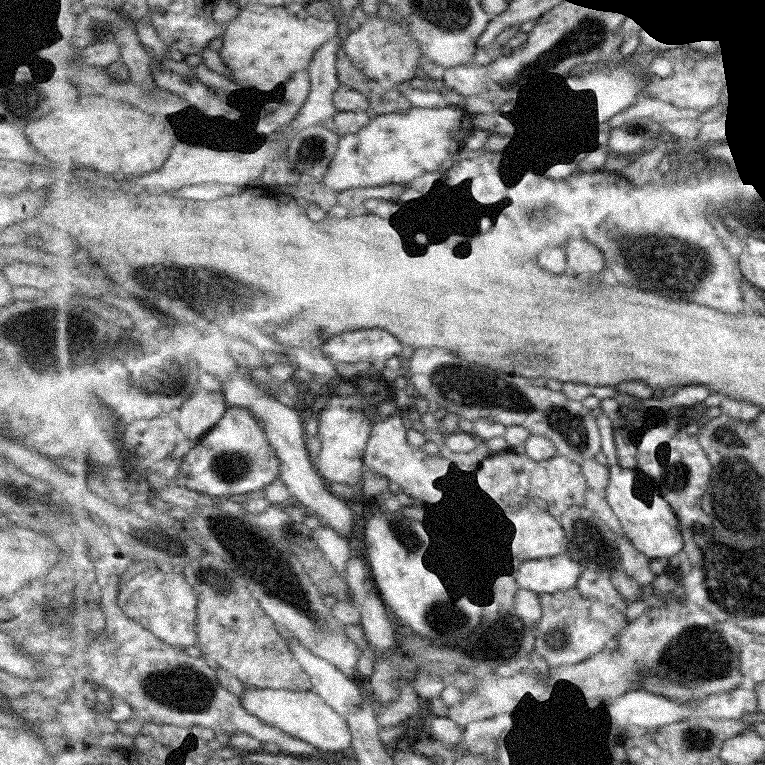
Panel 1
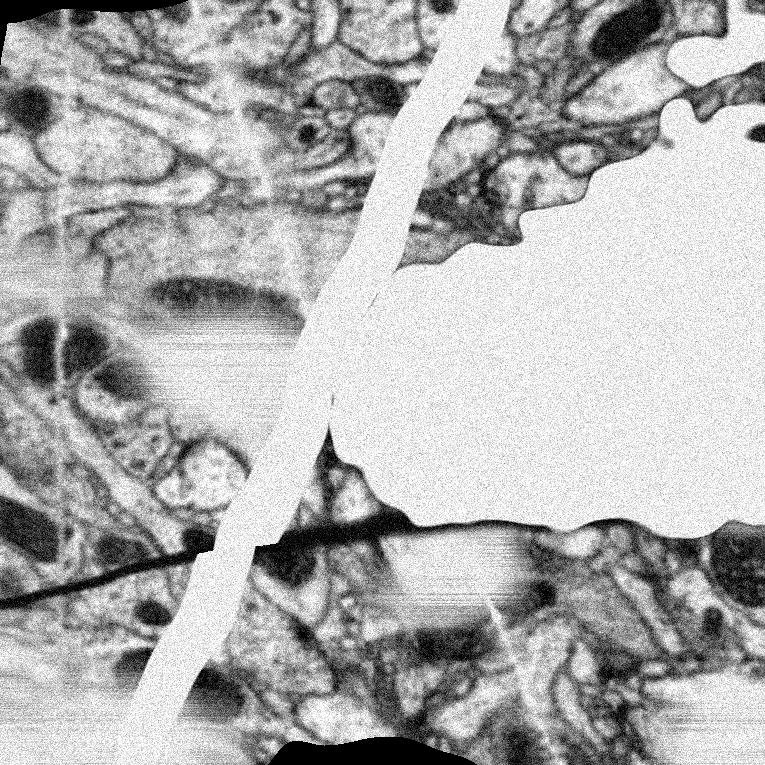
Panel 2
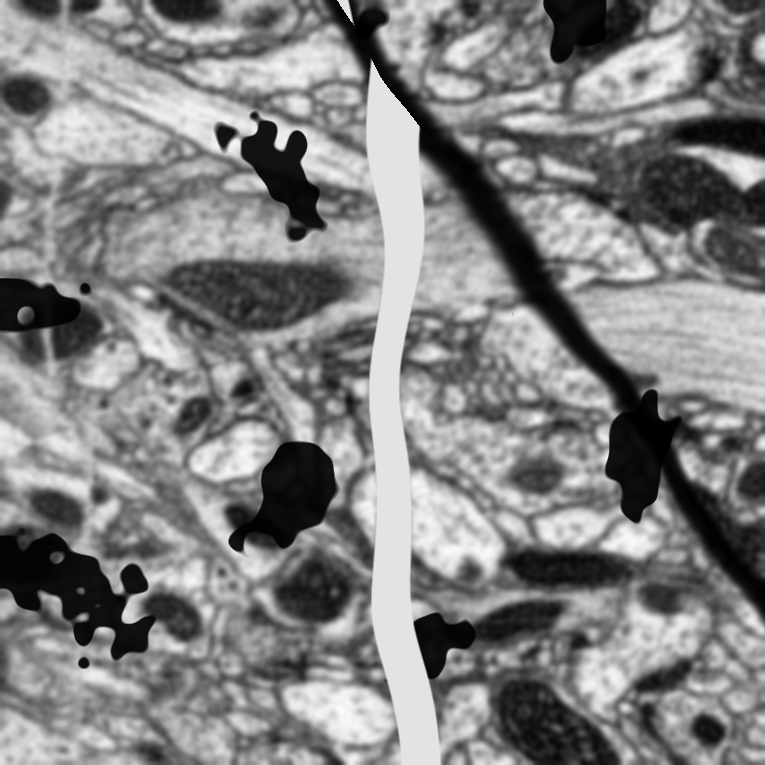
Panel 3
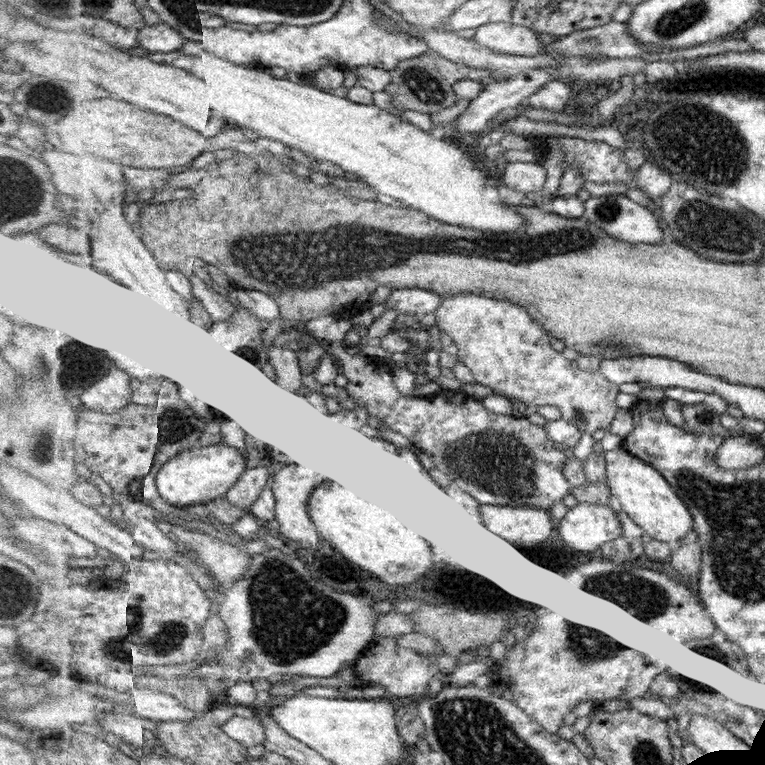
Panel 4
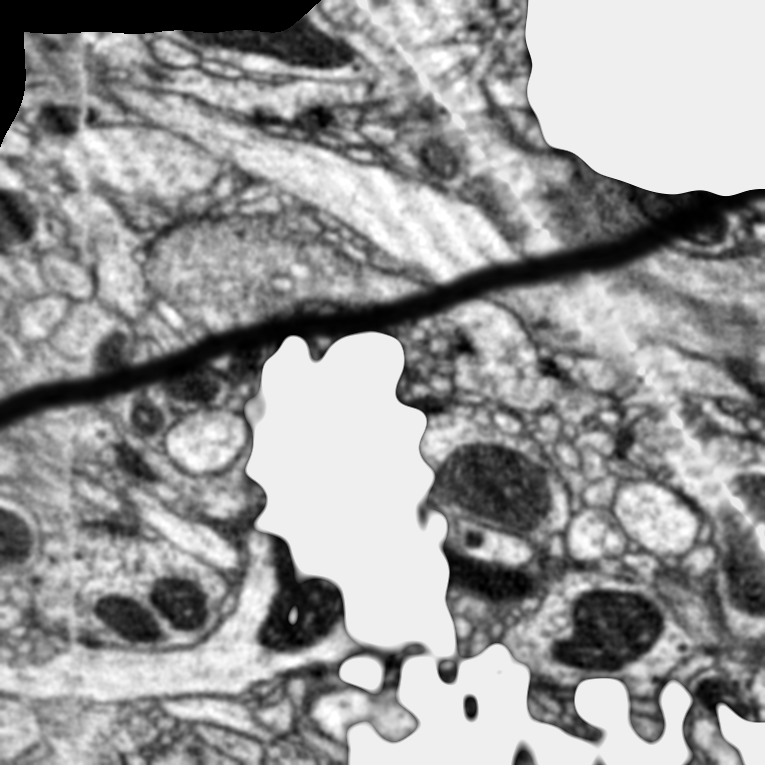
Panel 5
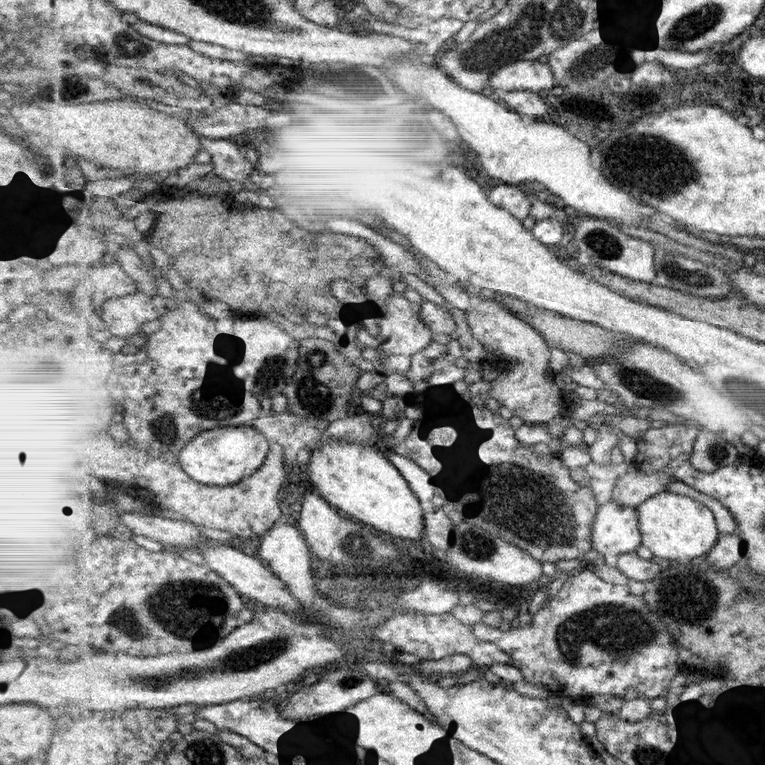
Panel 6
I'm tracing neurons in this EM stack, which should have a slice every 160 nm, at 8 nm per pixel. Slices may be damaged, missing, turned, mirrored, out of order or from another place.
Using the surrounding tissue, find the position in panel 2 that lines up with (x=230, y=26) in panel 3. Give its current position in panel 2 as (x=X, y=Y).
(x=231, y=25)

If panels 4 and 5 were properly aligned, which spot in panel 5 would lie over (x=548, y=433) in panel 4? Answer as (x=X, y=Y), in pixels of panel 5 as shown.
(x=540, y=451)

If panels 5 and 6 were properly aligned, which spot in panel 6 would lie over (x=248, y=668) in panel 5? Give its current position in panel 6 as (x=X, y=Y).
(x=259, y=675)

